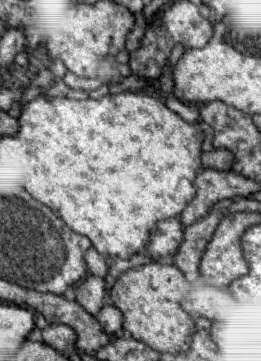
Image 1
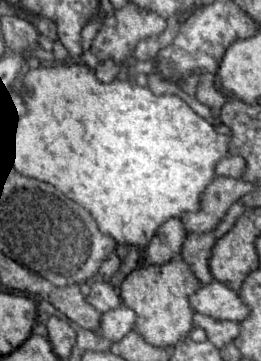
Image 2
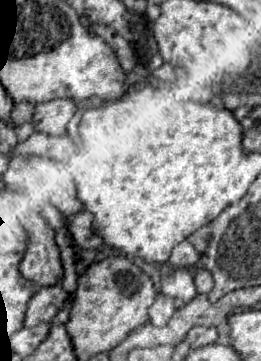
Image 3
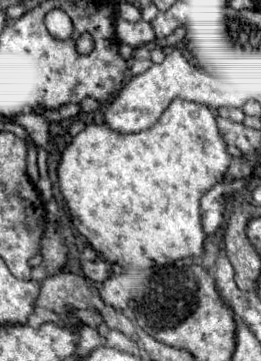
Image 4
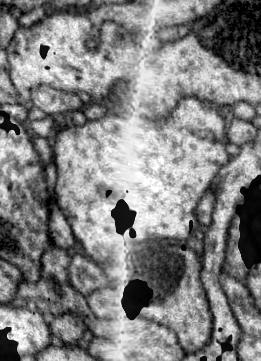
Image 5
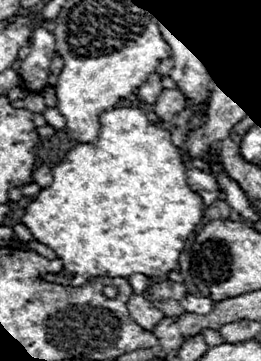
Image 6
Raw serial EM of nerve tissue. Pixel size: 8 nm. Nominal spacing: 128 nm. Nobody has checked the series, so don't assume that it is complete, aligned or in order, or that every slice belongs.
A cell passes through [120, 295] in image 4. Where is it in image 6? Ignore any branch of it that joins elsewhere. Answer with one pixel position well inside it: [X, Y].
[192, 303]

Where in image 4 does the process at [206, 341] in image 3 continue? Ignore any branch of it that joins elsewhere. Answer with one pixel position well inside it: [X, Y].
[92, 319]

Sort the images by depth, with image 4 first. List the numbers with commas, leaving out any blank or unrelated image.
4, 5, 6, 3, 1, 2

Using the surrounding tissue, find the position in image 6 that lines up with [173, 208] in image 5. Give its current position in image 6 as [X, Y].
[178, 199]

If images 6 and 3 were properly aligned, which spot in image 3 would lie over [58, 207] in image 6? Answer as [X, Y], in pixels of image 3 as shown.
[190, 137]

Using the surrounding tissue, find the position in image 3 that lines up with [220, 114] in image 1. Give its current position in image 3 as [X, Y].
[63, 105]

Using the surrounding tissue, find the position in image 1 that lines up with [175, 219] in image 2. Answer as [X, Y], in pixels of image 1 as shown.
[155, 221]

